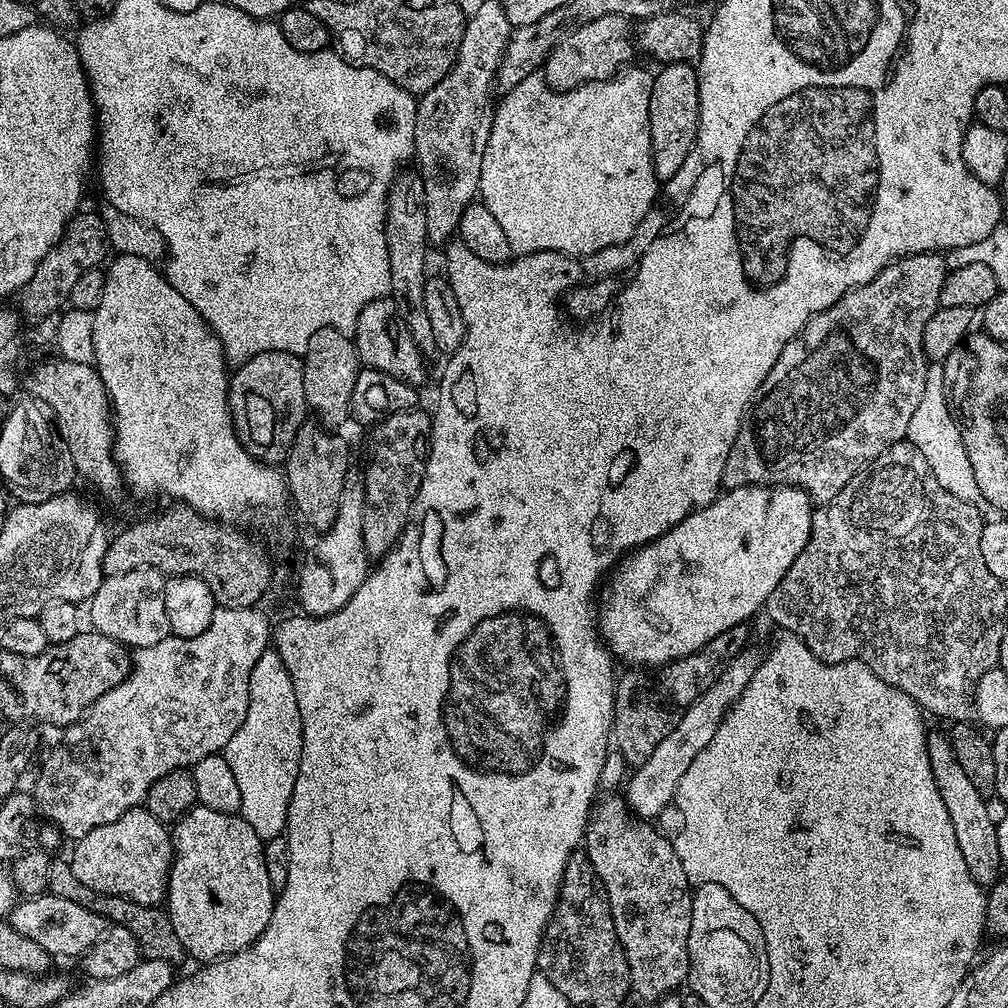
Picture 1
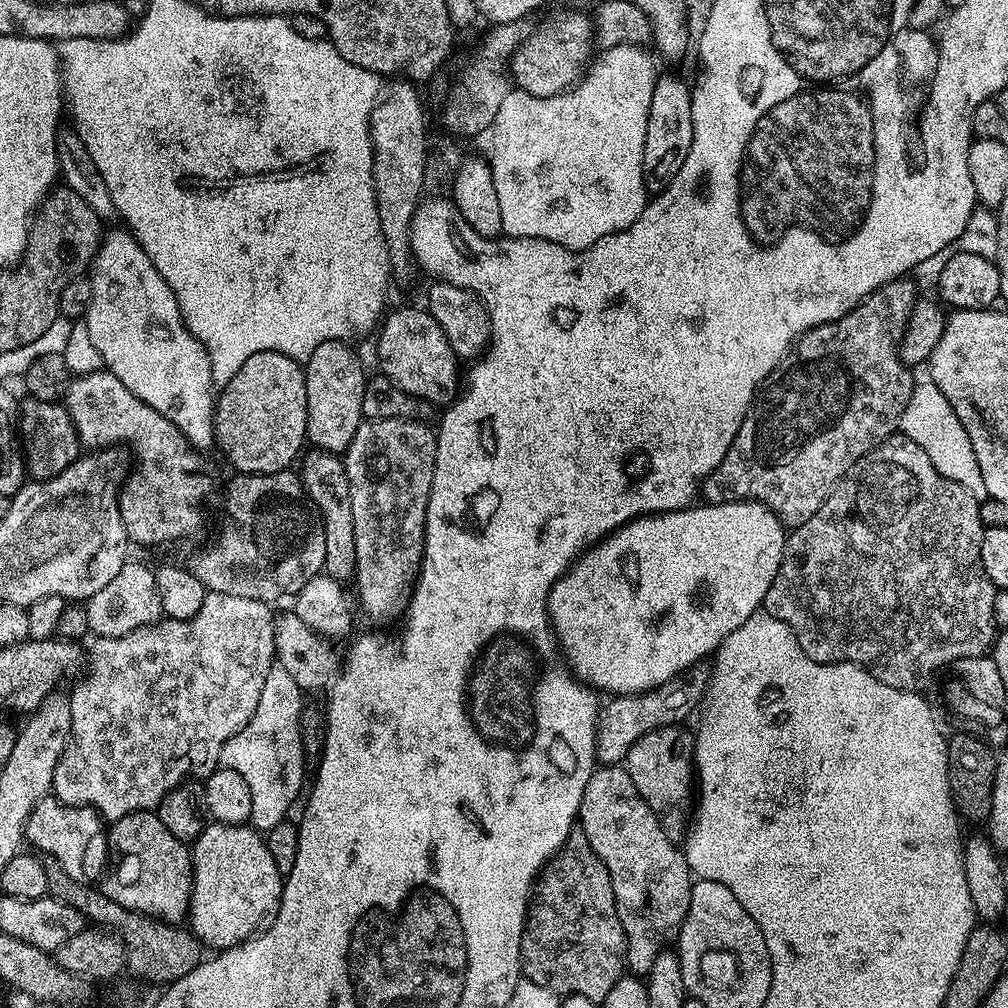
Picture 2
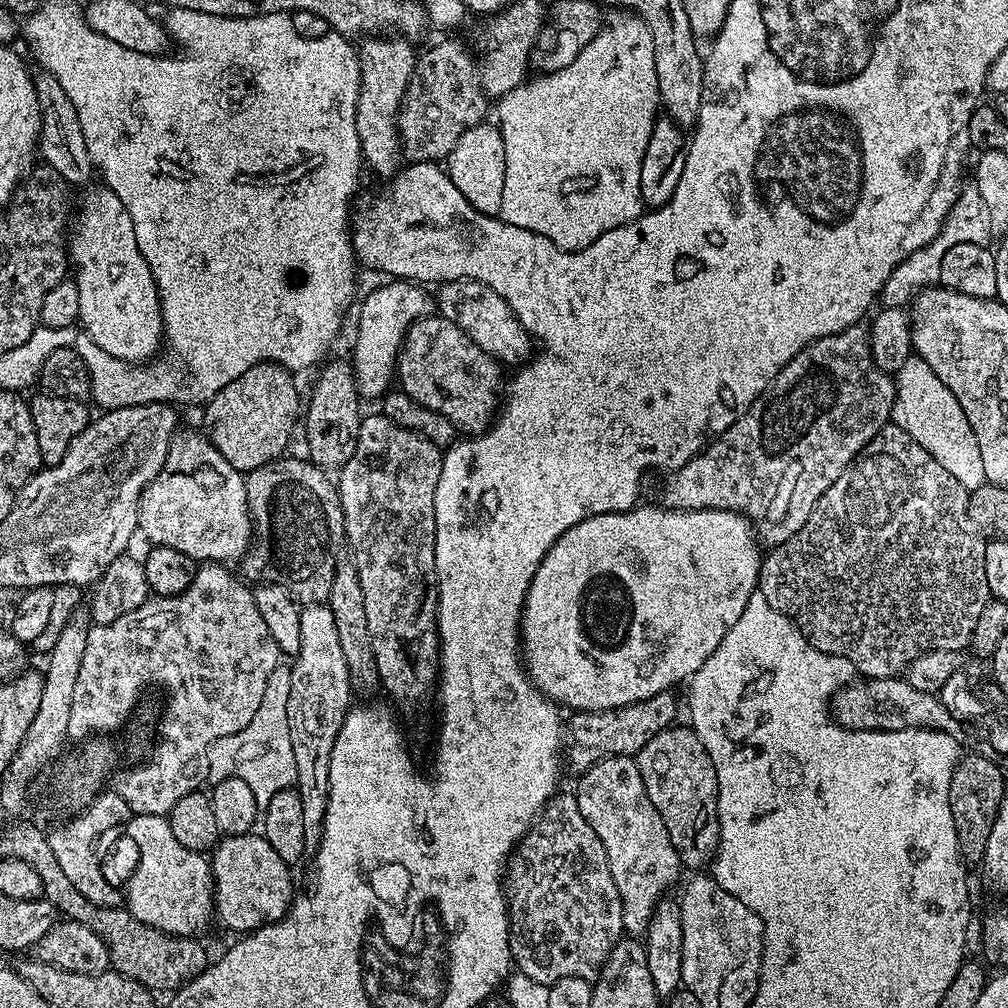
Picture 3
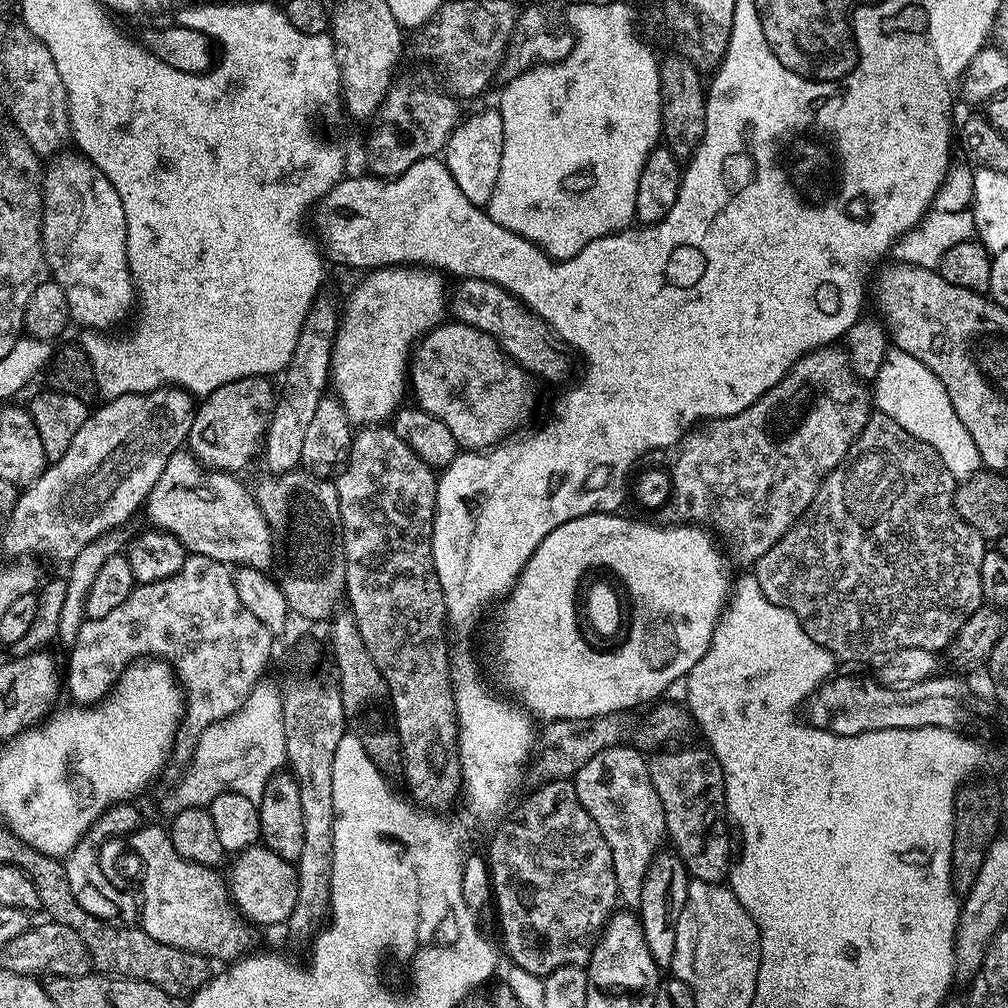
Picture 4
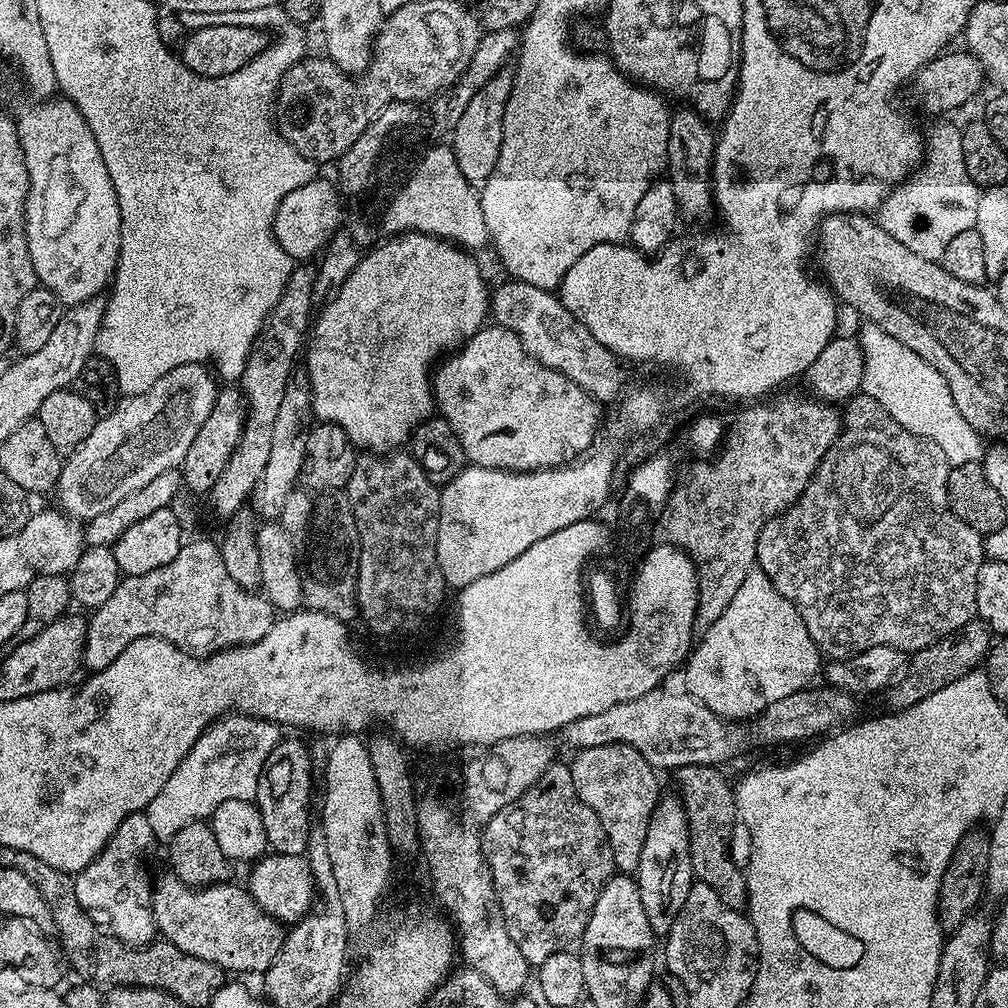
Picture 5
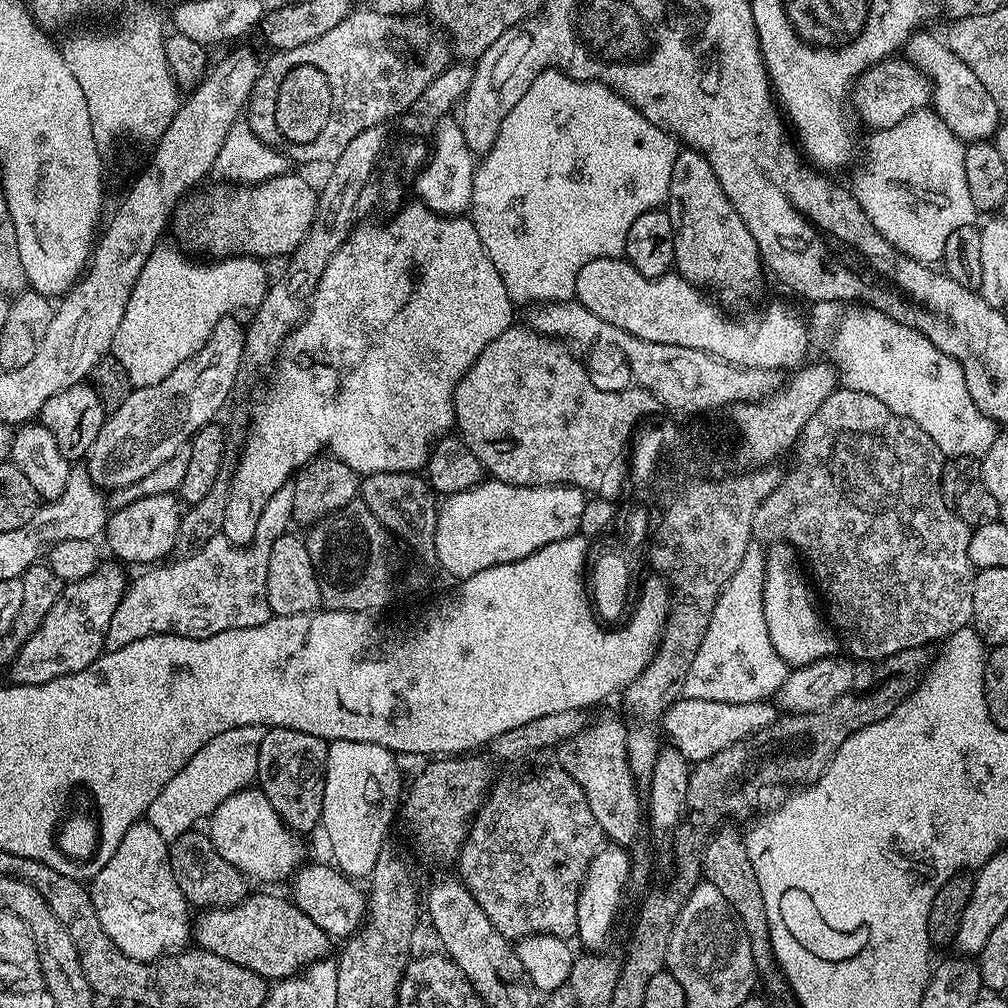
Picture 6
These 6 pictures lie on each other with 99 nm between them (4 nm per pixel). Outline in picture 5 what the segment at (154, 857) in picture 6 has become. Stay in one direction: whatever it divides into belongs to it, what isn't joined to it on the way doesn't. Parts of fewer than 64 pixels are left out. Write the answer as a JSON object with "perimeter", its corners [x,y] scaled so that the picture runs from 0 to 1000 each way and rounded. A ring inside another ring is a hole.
{"perimeter":[[[134,806],[124,812],[107,838],[89,859],[74,866],[75,890],[84,905],[90,907],[100,918],[125,937],[142,938],[156,932],[155,912],[151,906],[150,884],[130,885],[127,876],[131,873],[131,861],[139,857],[139,848],[153,837],[149,815],[143,806]]]}

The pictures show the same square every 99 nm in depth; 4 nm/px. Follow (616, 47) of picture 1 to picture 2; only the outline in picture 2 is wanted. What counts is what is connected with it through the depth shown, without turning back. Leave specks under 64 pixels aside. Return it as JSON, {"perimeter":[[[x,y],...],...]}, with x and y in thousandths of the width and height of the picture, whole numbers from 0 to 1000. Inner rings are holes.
{"perimeter":[[[556,12],[529,27],[516,49],[508,56],[506,75],[511,86],[534,97],[546,97],[563,91],[578,76],[589,51],[589,29],[584,15],[575,12]]]}

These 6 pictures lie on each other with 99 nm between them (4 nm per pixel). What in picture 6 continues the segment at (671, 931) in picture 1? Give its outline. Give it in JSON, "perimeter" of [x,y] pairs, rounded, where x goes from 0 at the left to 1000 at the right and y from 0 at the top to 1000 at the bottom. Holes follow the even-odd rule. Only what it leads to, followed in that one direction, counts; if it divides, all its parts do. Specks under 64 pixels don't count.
{"perimeter":[[[591,714],[584,717],[572,730],[561,734],[554,742],[554,753],[560,763],[577,780],[581,796],[589,808],[591,817],[597,819],[600,830],[606,836],[627,839],[637,817],[637,786],[627,771],[621,736],[623,722],[615,714]]]}

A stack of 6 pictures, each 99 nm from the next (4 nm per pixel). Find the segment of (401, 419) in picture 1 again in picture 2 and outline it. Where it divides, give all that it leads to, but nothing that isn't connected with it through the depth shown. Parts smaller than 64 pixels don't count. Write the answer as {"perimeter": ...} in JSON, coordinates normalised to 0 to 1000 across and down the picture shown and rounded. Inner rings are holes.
{"perimeter":[[[383,415],[382,417],[357,418],[355,427],[351,431],[351,438],[347,438],[344,448],[339,455],[343,462],[343,474],[347,474],[347,502],[351,506],[351,550],[353,551],[353,566],[351,568],[352,590],[355,599],[365,606],[369,615],[389,615],[402,610],[405,593],[409,590],[409,584],[413,578],[417,566],[417,555],[421,553],[421,523],[423,522],[423,502],[427,498],[429,479],[431,478],[431,462],[433,461],[433,429],[425,426],[426,422],[420,417],[396,417],[395,415]]]}

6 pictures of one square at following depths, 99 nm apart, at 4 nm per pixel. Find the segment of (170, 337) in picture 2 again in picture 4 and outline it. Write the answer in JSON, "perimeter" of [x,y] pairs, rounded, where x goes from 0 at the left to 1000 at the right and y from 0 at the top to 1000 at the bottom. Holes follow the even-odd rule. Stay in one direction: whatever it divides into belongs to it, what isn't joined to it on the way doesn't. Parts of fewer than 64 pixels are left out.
{"perimeter":[[[74,150],[66,151],[57,154],[44,169],[44,255],[51,277],[62,284],[65,292],[68,314],[74,320],[76,317],[77,320],[84,321],[87,327],[103,327],[106,326],[103,325],[106,321],[121,316],[126,312],[127,305],[129,310],[133,302],[131,269],[127,266],[125,248],[125,208],[121,208],[121,196],[117,196],[117,188],[113,188],[109,177],[105,177],[101,169],[97,169],[94,161]]]}

